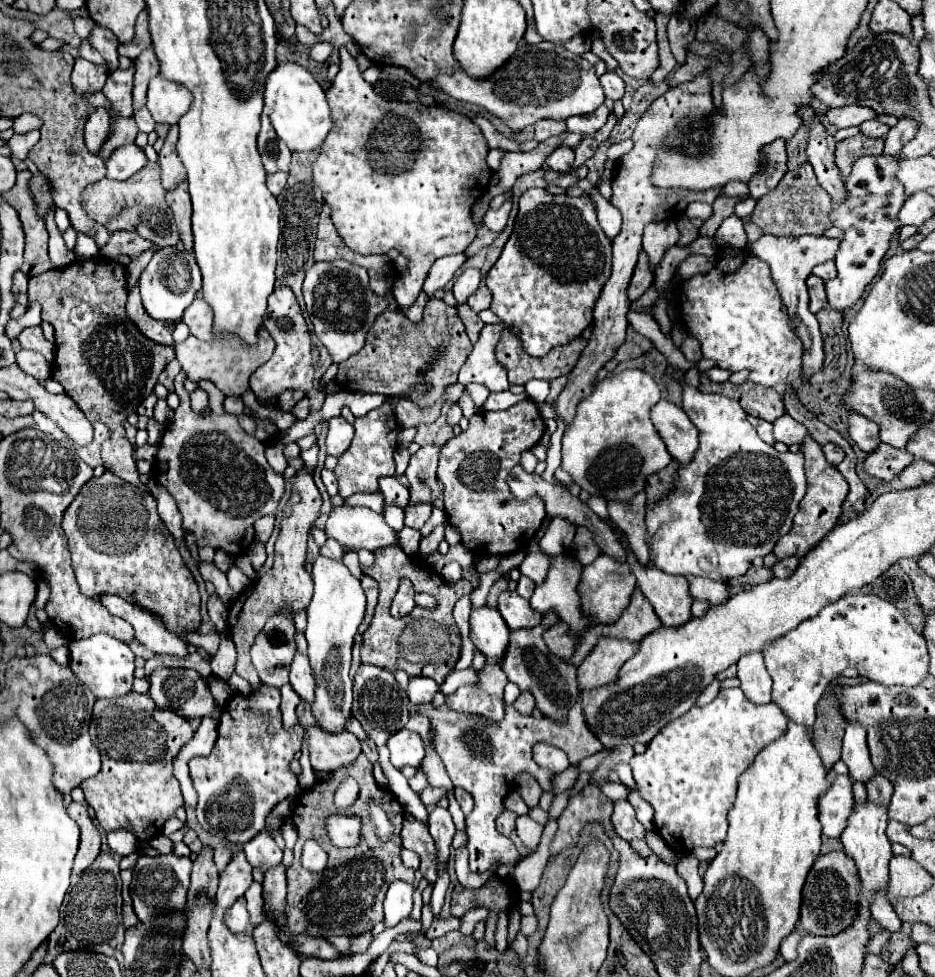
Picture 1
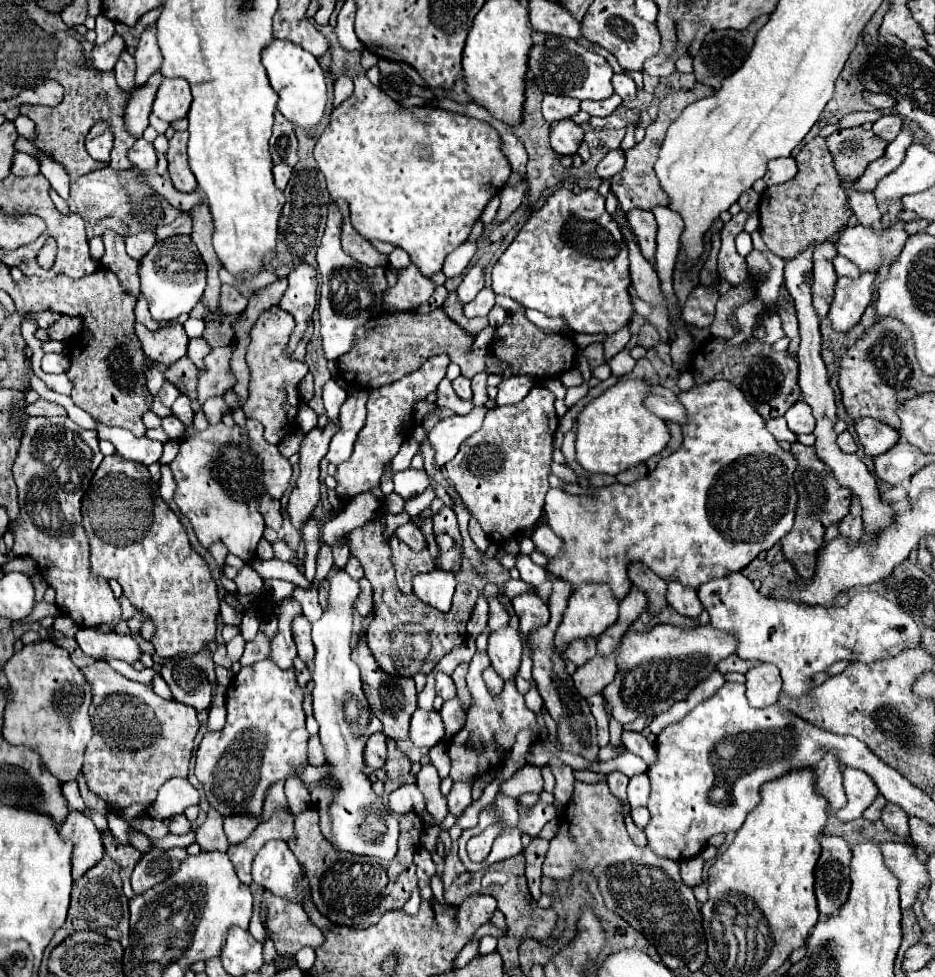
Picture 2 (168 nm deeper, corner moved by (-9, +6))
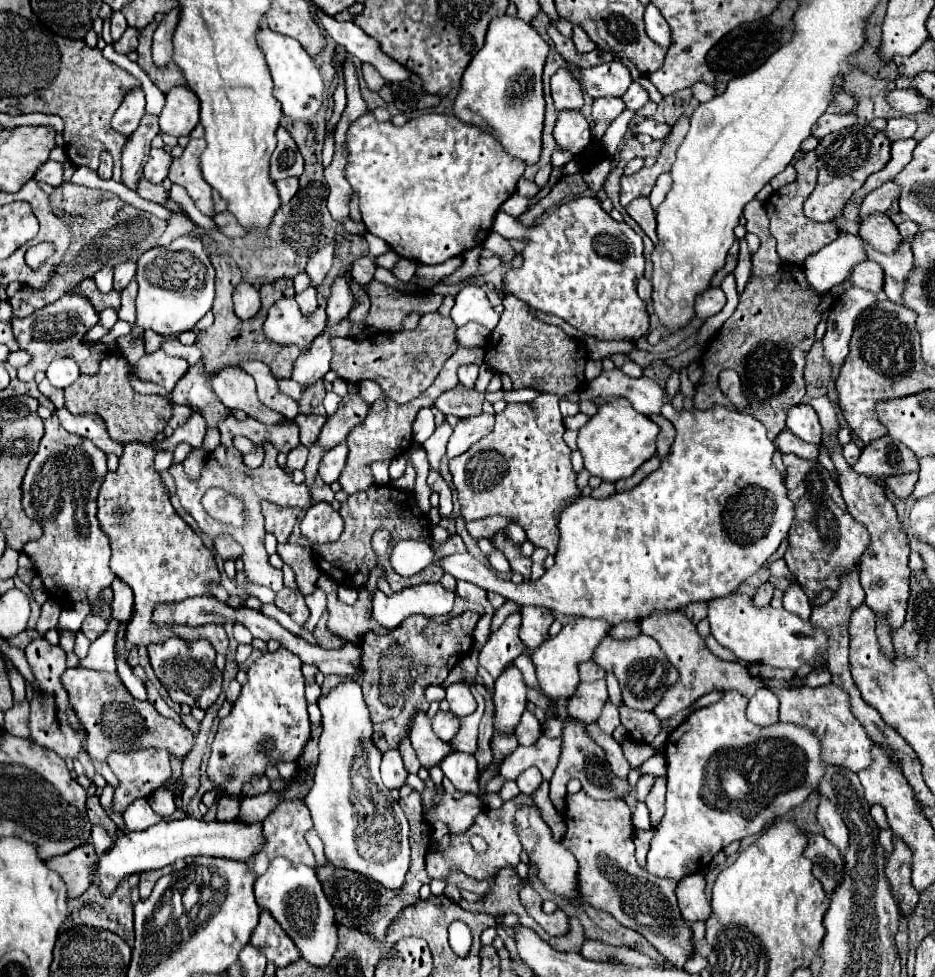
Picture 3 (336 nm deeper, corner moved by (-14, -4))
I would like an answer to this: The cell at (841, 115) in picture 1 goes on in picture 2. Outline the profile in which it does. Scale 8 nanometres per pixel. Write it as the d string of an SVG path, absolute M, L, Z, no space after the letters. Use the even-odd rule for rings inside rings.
M865 92L863 96L865 96L865 100L867 100L869 104L873 104L875 108L895 110L895 106L897 106L897 100L895 100L895 98L891 98L889 94L873 94L873 92Z

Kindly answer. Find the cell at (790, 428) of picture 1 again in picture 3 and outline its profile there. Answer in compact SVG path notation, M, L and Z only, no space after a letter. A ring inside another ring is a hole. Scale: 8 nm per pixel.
M798 404L798 406L790 408L786 426L790 428L792 434L802 438L804 442L820 444L822 428L820 428L820 422L818 422L818 416L816 416L814 408L810 408L808 404Z

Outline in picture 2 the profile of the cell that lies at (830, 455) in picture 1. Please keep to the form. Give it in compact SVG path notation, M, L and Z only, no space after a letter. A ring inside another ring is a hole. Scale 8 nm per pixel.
M843 432L843 434L839 434L839 438L837 438L837 444L839 444L839 448L841 448L843 452L857 452L857 442L853 440L853 436L851 436L849 432Z

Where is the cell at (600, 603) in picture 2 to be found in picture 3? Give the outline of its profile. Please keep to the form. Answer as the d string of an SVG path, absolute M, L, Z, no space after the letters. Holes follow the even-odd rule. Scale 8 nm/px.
M578 618L578 620L570 622L568 626L564 626L558 636L548 638L540 648L536 648L532 652L532 662L536 666L536 676L538 676L538 682L540 682L546 696L570 698L574 694L576 686L580 684L578 664L592 658L594 650L598 648L602 638L608 634L608 630L610 630L608 620L602 620L602 618Z

